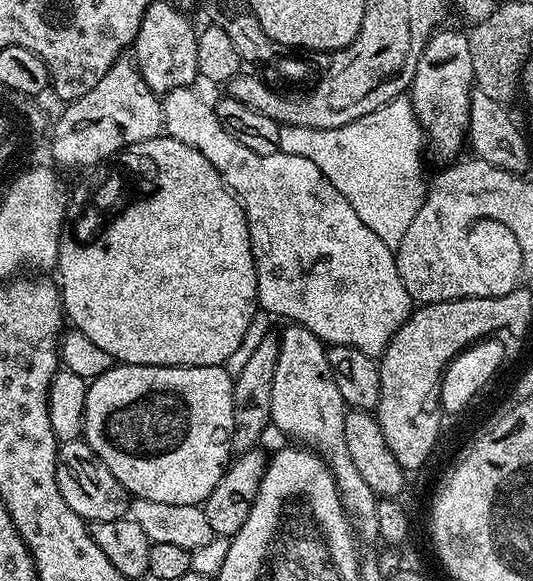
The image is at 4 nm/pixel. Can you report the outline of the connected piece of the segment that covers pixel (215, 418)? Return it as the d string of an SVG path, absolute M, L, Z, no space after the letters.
M117 363L91 381L84 407L83 439L106 462L110 474L137 500L203 505L218 486L234 456L233 377L224 366L171 368L153 364Z

